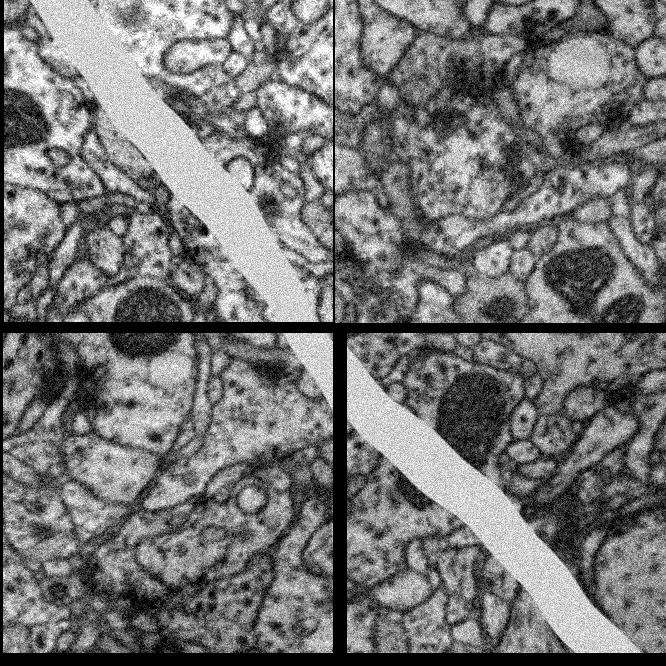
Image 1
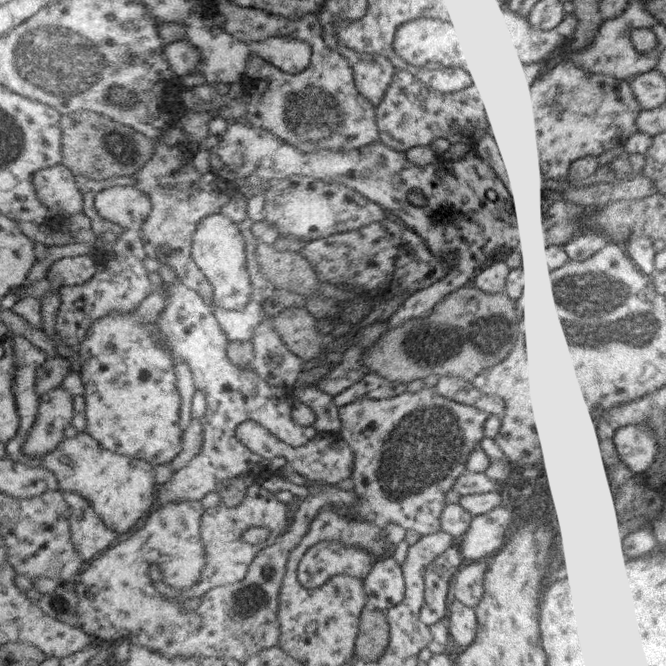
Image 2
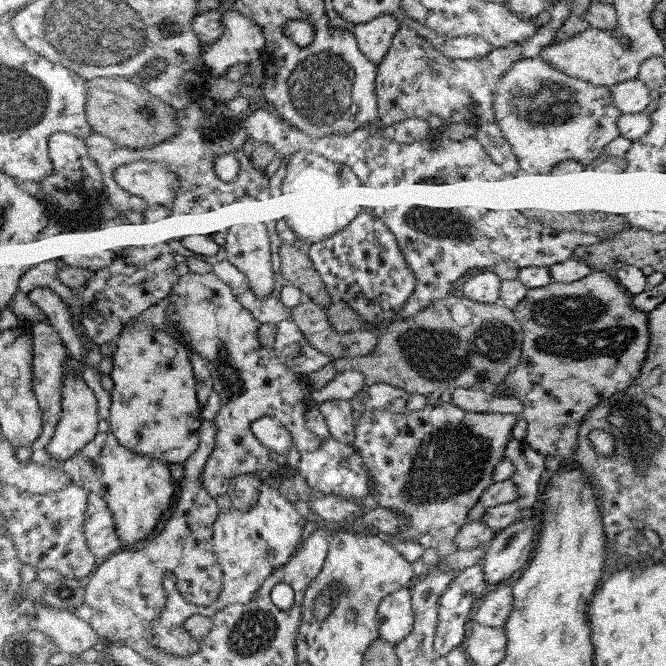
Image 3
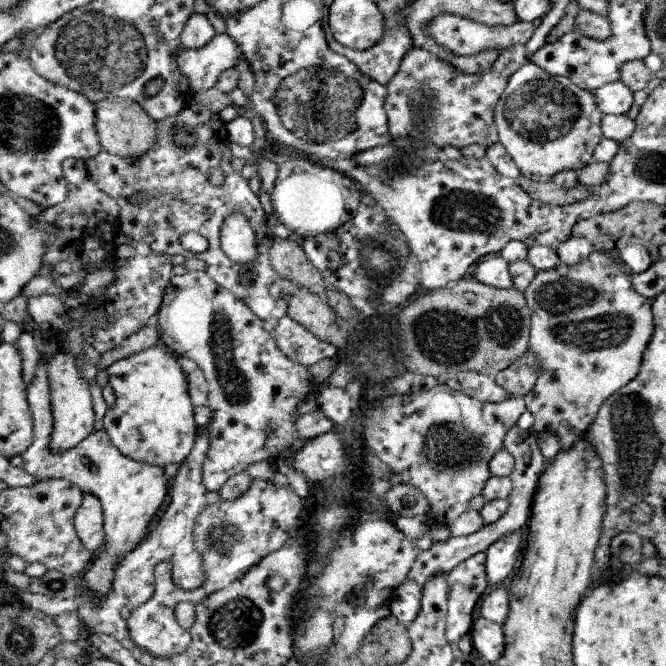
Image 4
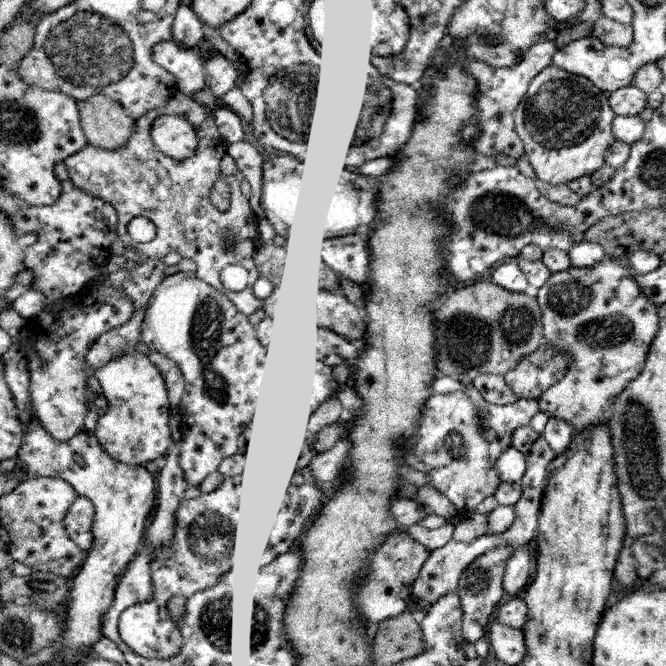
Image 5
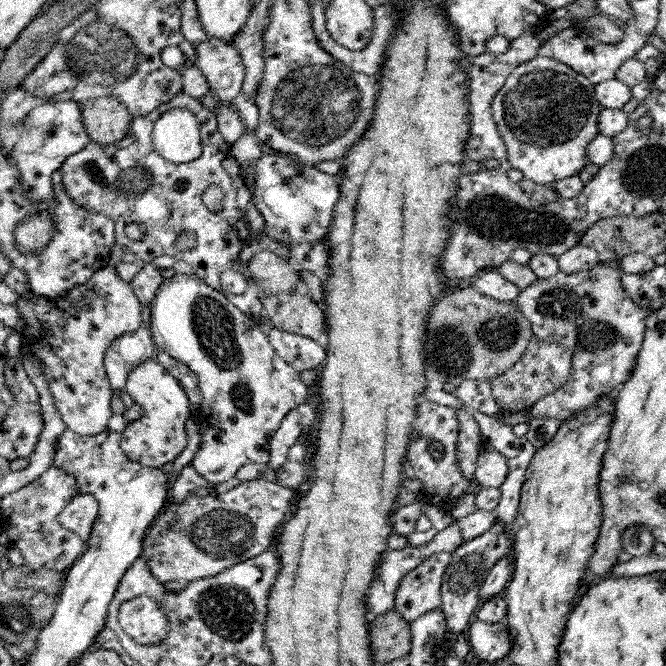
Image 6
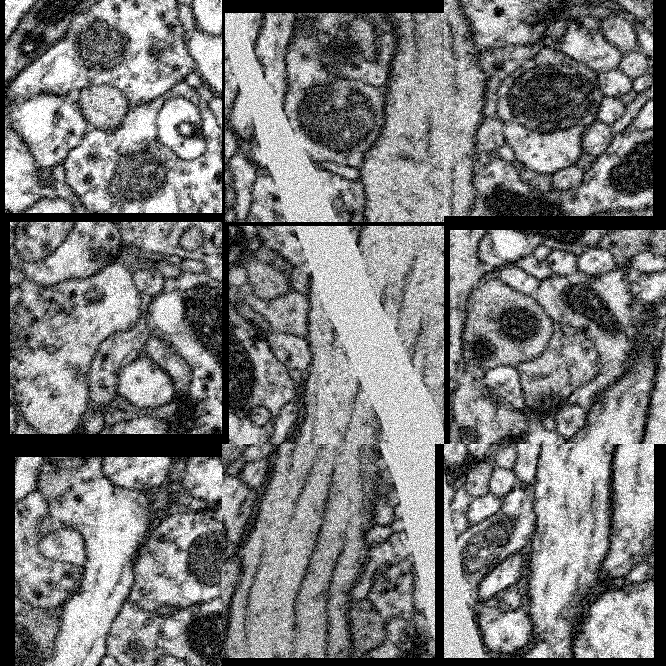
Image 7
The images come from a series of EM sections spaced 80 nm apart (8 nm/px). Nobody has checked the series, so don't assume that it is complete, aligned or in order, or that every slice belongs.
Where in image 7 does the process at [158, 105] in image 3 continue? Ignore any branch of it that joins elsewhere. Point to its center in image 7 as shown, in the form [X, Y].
[107, 107]

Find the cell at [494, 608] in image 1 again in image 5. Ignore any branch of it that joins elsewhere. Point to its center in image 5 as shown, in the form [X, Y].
[509, 645]

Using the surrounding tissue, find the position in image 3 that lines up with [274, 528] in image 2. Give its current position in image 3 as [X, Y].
[289, 546]

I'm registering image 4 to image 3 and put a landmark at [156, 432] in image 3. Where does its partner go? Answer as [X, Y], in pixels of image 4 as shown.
[153, 434]

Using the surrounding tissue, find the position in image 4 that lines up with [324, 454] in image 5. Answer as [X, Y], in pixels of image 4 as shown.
[300, 451]

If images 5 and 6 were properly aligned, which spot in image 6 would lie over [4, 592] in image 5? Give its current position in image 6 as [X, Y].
[3, 581]

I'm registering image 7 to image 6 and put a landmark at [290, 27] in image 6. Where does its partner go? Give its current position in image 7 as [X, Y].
[307, 38]

